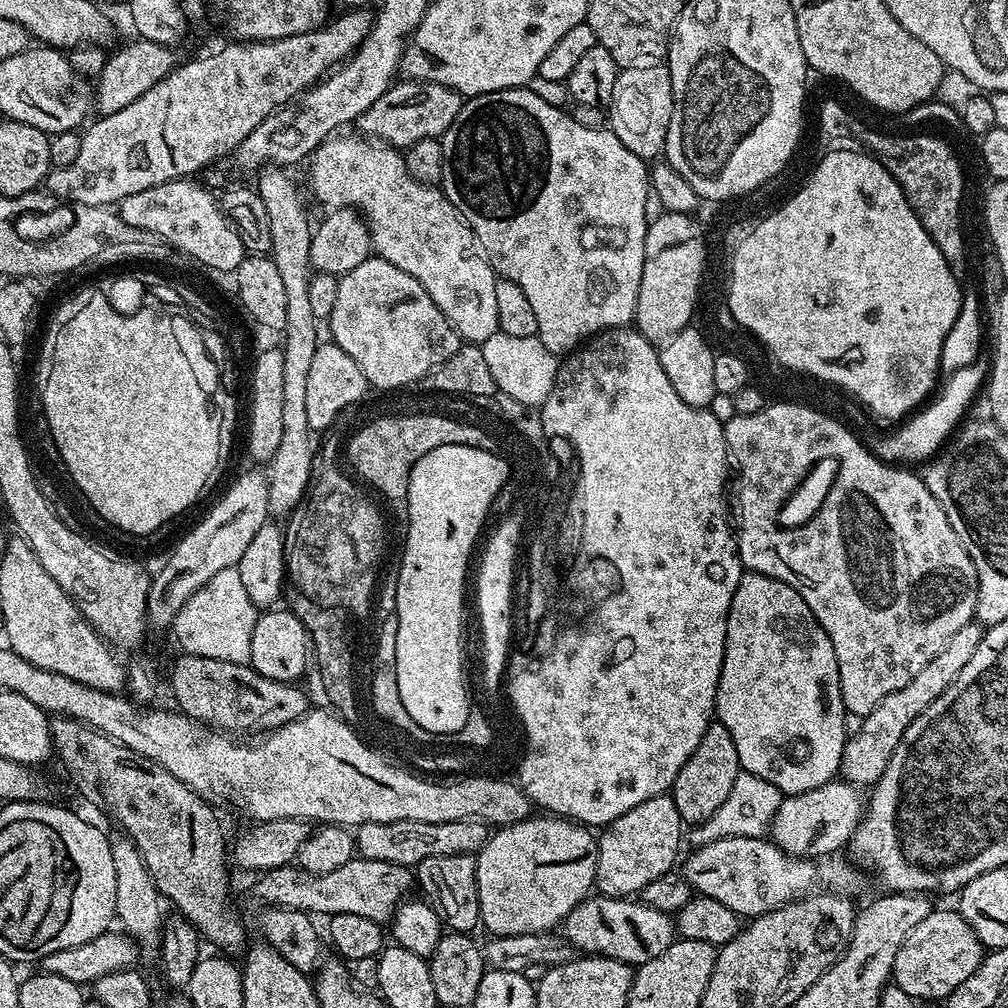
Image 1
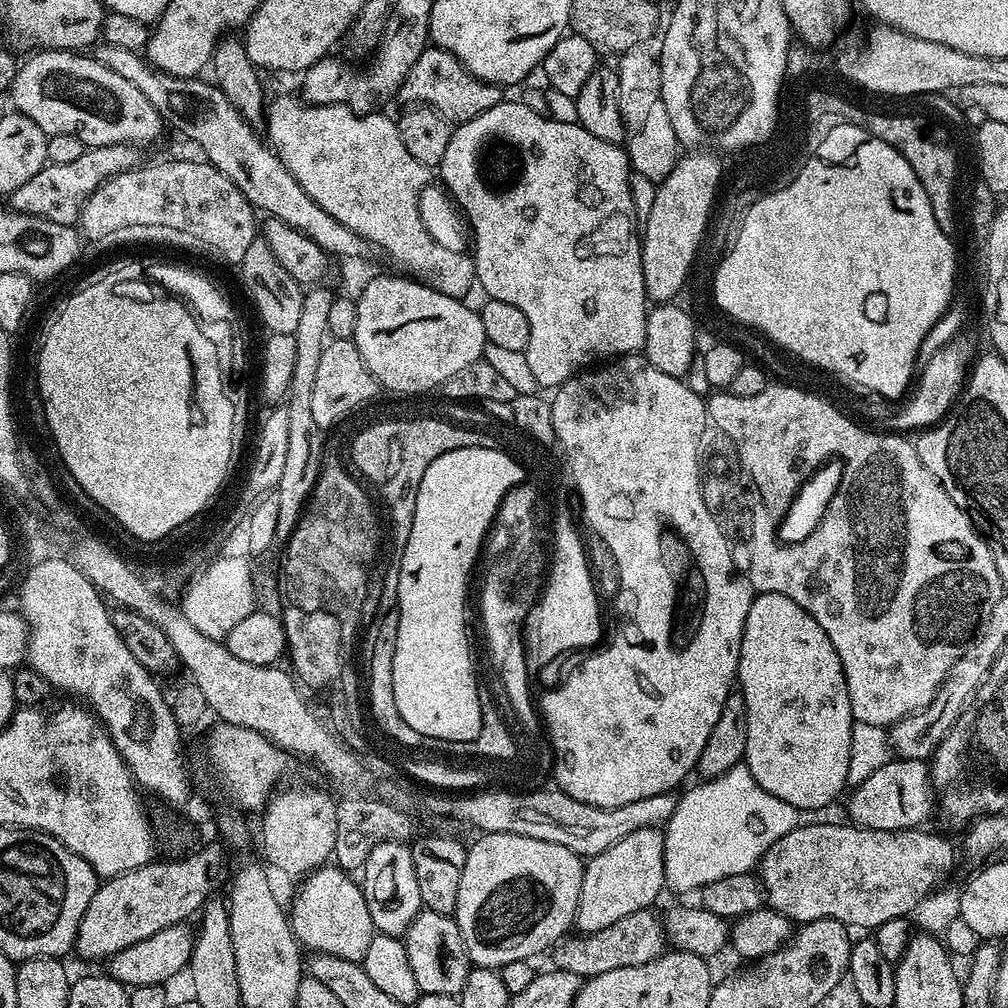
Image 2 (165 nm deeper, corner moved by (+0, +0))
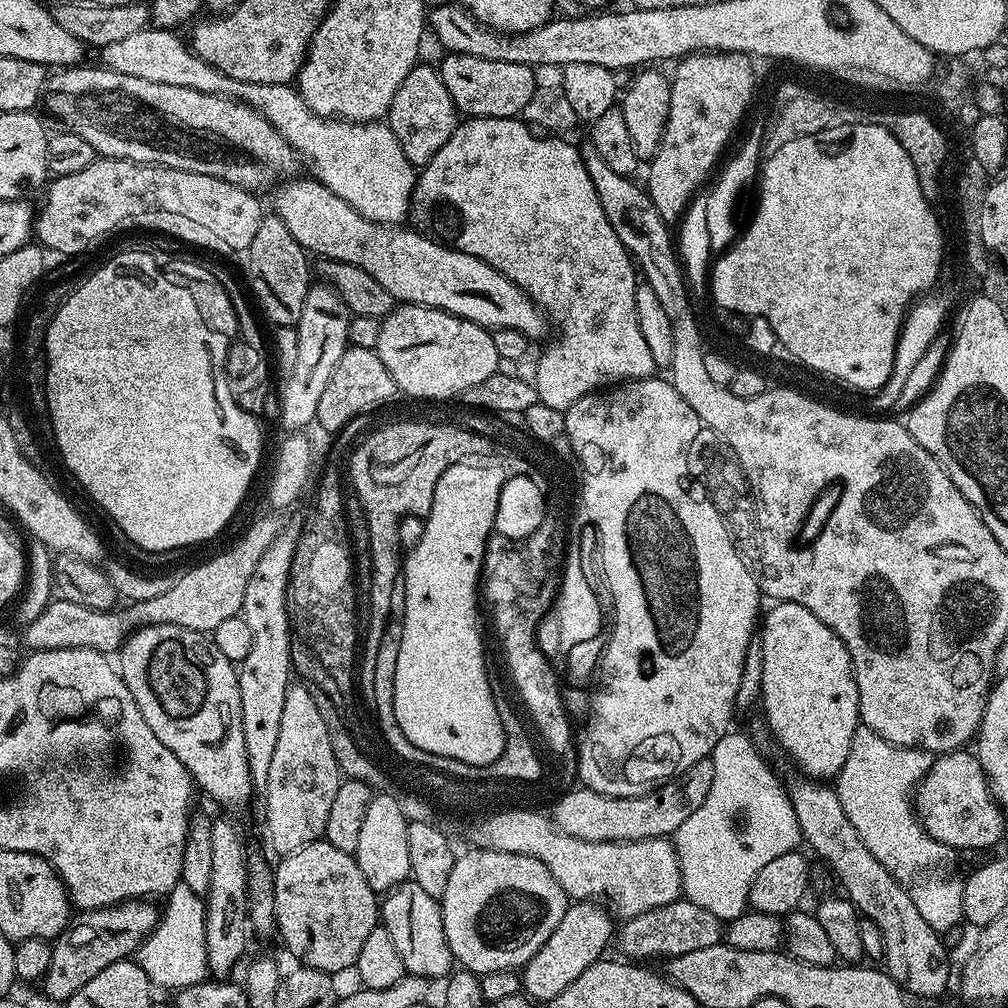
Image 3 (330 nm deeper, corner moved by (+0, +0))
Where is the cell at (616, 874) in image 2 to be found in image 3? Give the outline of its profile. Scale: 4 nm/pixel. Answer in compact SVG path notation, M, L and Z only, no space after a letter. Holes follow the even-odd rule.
M600 902L569 903L566 914L562 914L562 922L554 926L554 934L546 938L546 942L531 956L522 969L522 988L533 1001L547 1002L558 998L582 970L596 963L605 955L604 952L614 940L614 916Z

